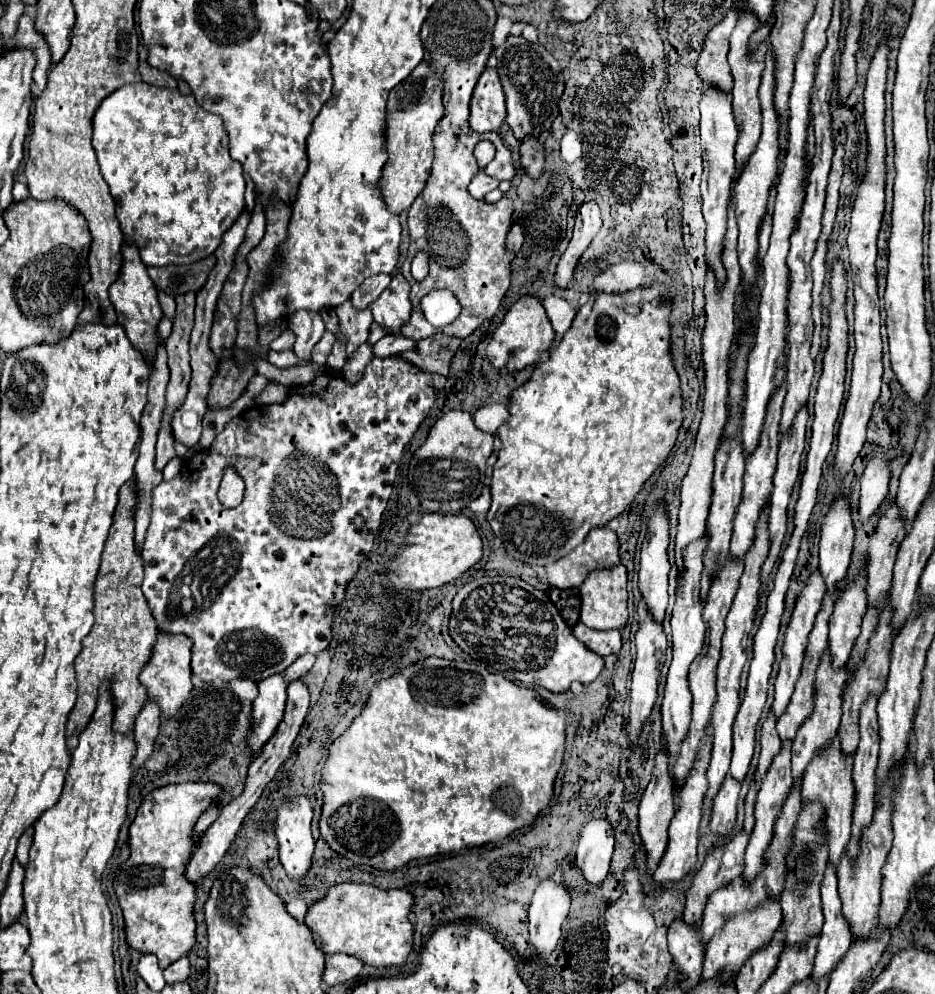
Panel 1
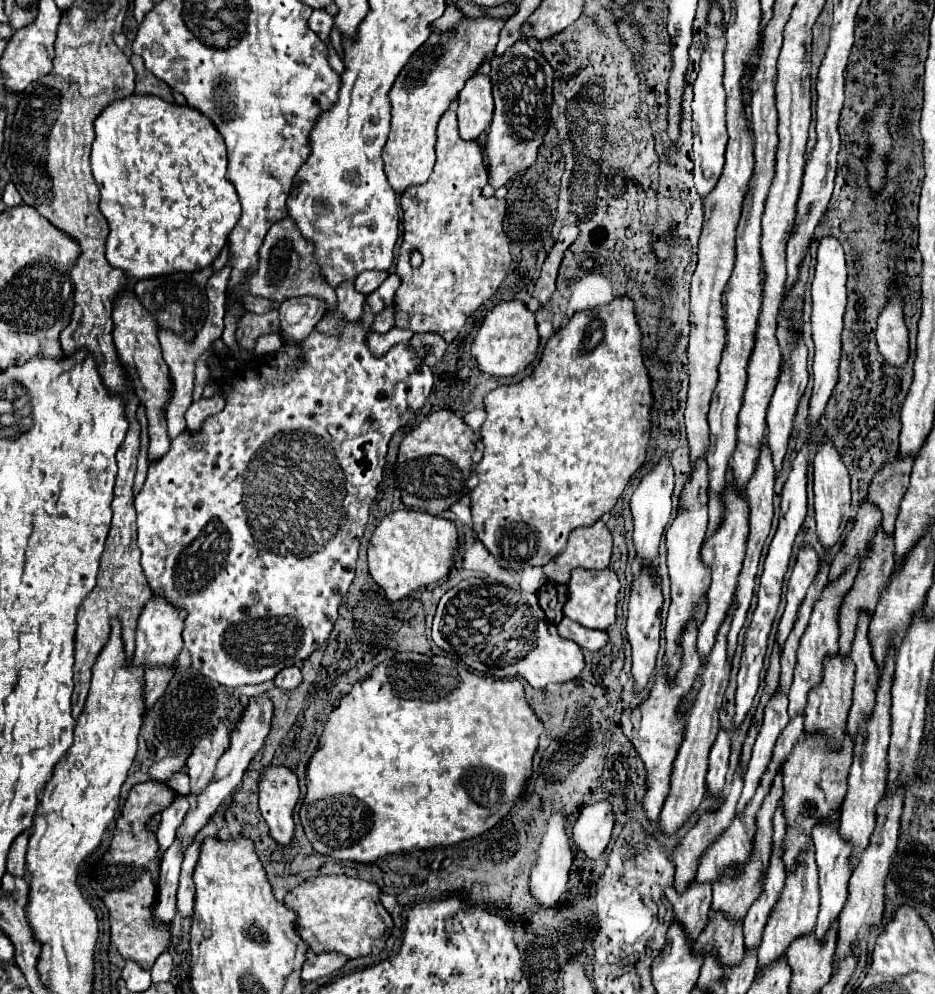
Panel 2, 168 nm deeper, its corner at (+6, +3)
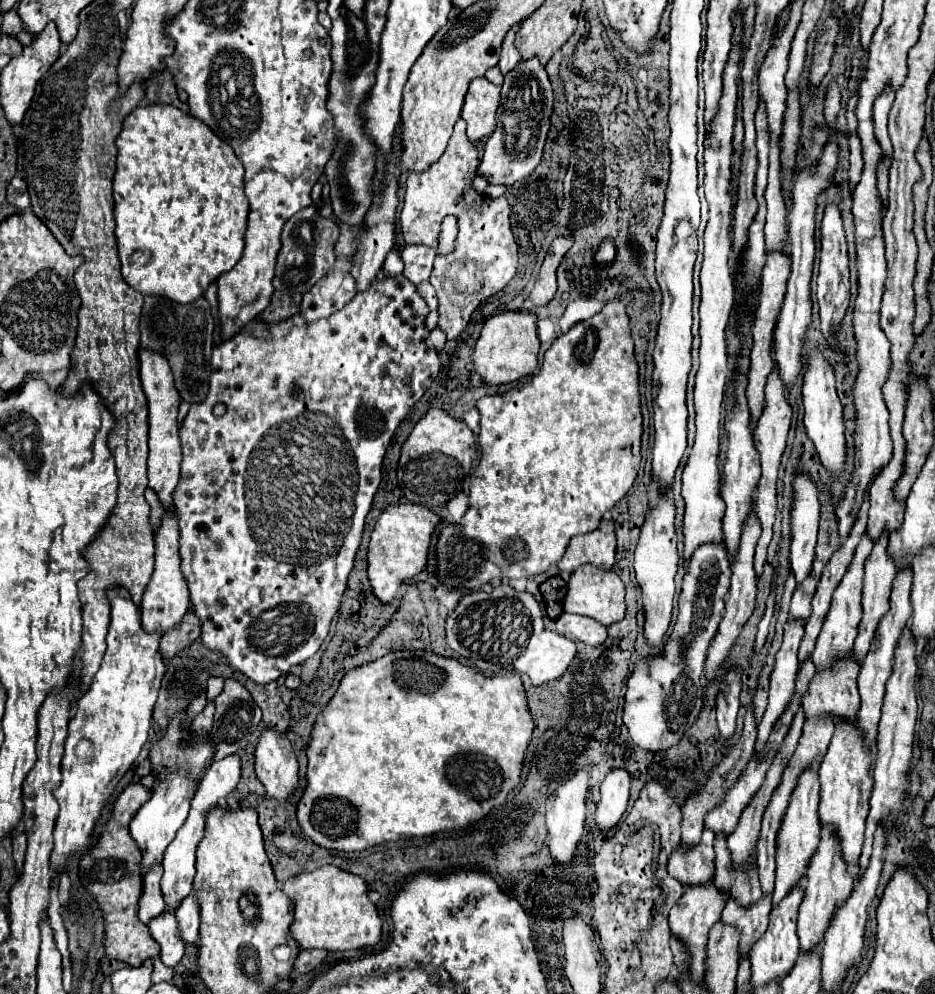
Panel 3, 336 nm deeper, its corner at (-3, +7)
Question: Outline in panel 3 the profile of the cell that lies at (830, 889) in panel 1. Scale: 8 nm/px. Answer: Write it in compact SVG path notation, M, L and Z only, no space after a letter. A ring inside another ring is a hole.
M839 725L833 733L831 747L821 761L819 767L819 783L821 783L821 801L819 801L819 819L825 825L835 827L835 835L839 839L841 855L847 865L857 865L863 847L865 819L869 813L869 797L873 789L871 779L873 757L863 751L863 741L857 725Z

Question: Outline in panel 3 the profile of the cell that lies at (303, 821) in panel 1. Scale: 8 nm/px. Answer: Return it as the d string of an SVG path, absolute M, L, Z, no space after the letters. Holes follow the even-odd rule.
M267 729L255 749L255 773L267 797L287 803L299 785L299 761L289 739Z

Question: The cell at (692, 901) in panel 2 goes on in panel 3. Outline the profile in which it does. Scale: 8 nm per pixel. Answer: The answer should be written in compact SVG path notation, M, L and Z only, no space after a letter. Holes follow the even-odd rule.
M705 829L699 847L693 847L691 851L683 851L679 847L667 863L667 873L685 887L709 885L715 877L713 839L715 835Z

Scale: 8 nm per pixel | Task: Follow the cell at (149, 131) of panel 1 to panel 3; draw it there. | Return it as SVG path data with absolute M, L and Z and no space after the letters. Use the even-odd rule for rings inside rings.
M163 103L135 107L123 119L115 145L117 145L117 167L115 167L115 177L113 177L113 199L115 199L113 215L115 215L115 223L117 223L115 237L117 237L117 247L119 247L123 279L143 295L157 293L157 295L167 295L169 299L175 299L179 303L189 303L191 299L197 299L201 293L205 293L213 279L217 279L221 273L229 271L243 253L243 247L245 247L243 233L247 227L247 213L249 213L249 203L247 203L247 197L243 195L243 165L239 163L239 159L231 151L231 147L227 143L223 143L205 123L201 123L201 119L193 117L191 113L183 113L177 107L163 105Z

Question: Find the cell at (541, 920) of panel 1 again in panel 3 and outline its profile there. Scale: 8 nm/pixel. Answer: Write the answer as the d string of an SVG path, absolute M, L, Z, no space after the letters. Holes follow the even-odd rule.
M583 767L547 799L547 817L545 817L547 831L549 831L547 847L551 853L551 859L557 865L571 865L571 861L573 861L577 843L583 833L583 823L585 823L585 801L587 801L589 781L591 781L591 773L587 767Z

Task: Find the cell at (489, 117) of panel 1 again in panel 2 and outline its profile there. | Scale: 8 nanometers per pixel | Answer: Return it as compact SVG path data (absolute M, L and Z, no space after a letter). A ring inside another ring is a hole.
M476 73L458 93L458 123L460 137L476 141L488 127L494 111L492 85L482 73Z

